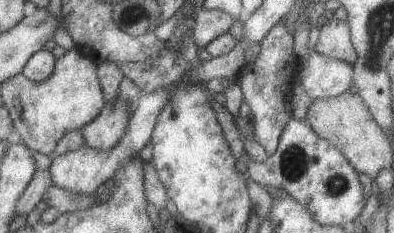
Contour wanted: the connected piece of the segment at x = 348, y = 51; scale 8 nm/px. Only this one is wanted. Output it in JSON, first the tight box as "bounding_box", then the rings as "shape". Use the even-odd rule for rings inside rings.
{"bounding_box":[315,17,358,65],"shape":[[[335,17],[328,19],[321,26],[315,47],[316,52],[353,65],[358,55],[356,50],[354,50],[350,35],[351,32],[347,20],[339,20]]]}

